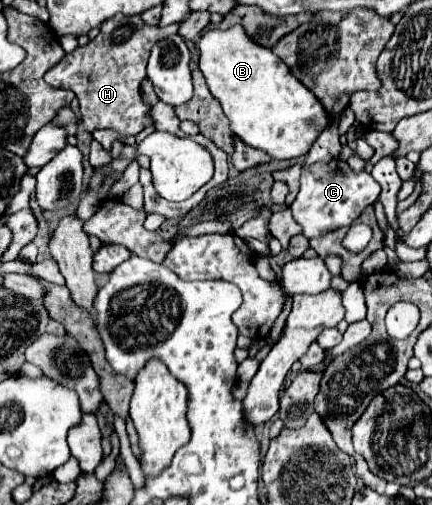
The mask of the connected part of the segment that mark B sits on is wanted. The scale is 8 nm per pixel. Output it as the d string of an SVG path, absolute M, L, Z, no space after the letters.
M240 24L230 26L228 30L204 30L198 36L200 50L200 70L206 78L206 84L214 98L218 98L226 118L230 120L230 128L238 134L248 146L260 148L268 152L272 158L298 158L304 156L320 132L328 126L326 112L318 98L288 70L288 66L272 52L272 48L260 46L252 42Z

